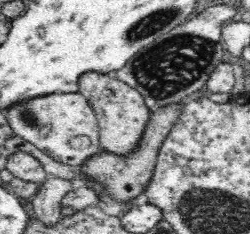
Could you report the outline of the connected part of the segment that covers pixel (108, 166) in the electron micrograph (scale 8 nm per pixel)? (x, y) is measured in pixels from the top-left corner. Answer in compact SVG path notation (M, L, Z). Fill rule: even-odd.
M177 103L165 106L160 110L154 109L151 111L149 123L143 132L142 140L138 143L134 152L131 152L128 156L115 156L115 154L103 151L100 156L91 156L84 163L82 166L83 173L104 185L104 189L106 189L104 192L106 192L107 197L111 197L115 201L127 202L127 199L137 197L143 192L145 185L149 183L155 161L157 161L157 151L159 151L163 139L167 137L171 125L177 121L179 113L181 113L181 104Z

